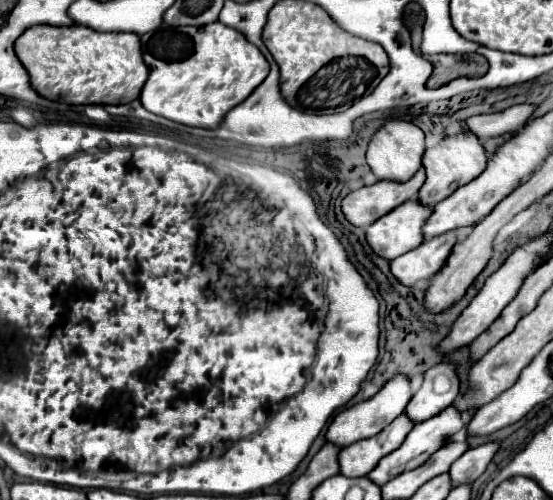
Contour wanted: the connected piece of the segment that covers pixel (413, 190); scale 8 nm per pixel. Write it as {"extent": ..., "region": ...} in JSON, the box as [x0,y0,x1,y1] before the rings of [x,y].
{"extent":[342,169,426,229],"region":[[[420,169],[410,181],[404,181],[404,183],[378,181],[374,185],[360,187],[344,197],[342,211],[352,225],[366,229],[378,217],[398,207],[402,201],[416,199],[424,181],[426,181],[426,175],[424,175],[424,169]]]}

